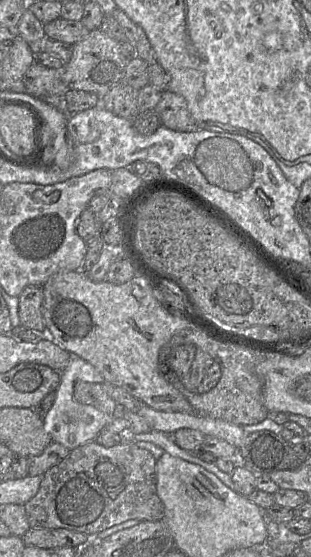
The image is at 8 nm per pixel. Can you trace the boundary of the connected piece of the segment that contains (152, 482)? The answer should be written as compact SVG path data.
M95 440L70 450L69 454L62 461L51 467L42 475L42 480L37 494L24 505L30 527L67 529L85 533L93 539L92 537L96 536L98 533L127 520L137 519L139 521L162 521L164 519L164 505L156 491L157 459L148 450L138 447L136 442L138 441L124 441L119 445L108 448L102 446Z

